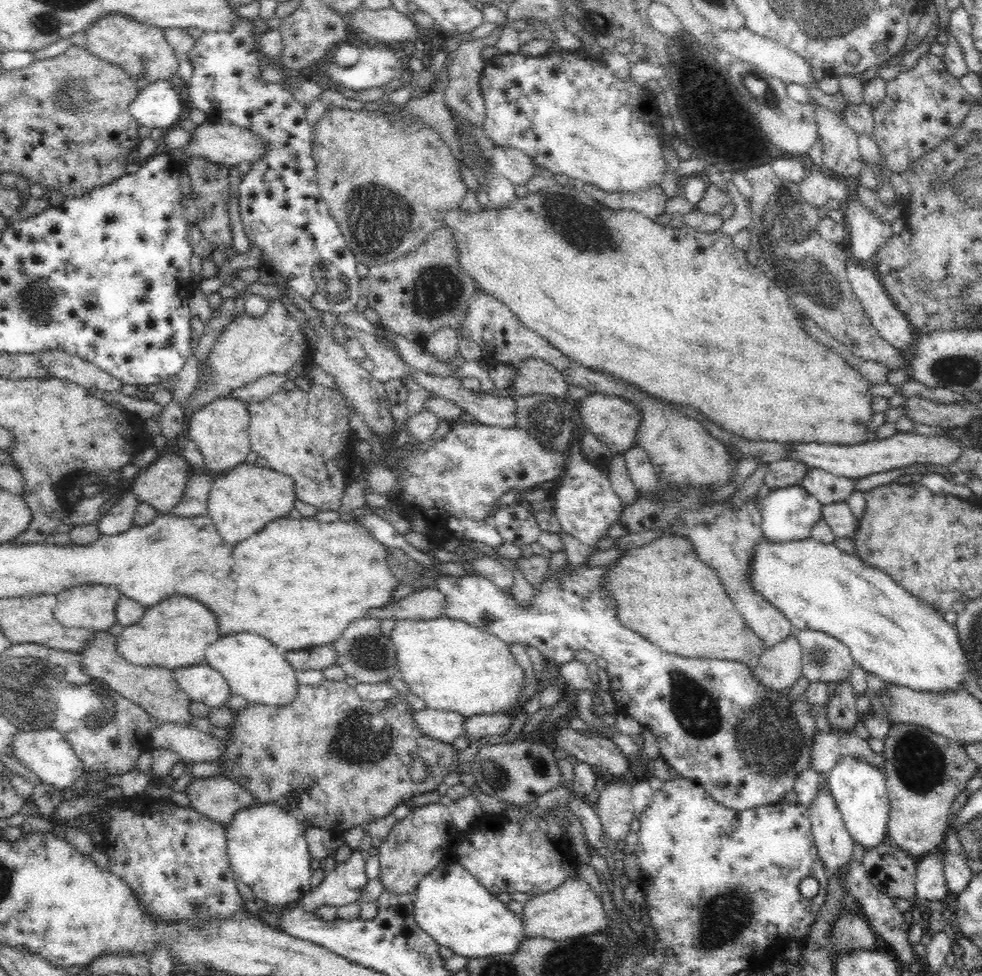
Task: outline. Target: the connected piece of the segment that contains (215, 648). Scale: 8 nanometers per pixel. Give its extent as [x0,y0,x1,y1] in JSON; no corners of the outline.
[204,634,300,707]

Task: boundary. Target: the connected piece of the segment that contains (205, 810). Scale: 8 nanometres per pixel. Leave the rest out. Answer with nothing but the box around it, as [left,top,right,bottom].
[184,776,255,823]

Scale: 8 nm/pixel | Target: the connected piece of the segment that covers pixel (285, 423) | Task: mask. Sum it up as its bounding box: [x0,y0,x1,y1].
[246,386,348,510]

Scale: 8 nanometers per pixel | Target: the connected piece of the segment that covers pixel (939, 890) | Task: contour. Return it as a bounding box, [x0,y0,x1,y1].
[915,853,950,903]

